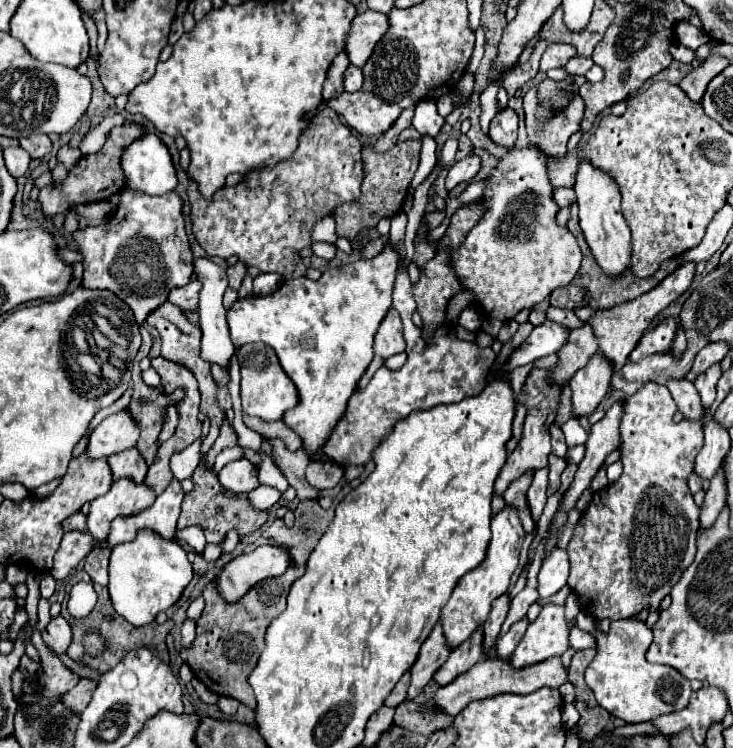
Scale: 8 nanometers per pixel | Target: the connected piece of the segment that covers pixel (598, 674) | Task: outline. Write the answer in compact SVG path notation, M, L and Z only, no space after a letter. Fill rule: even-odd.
M636 616L612 622L608 634L596 634L598 654L586 670L586 684L594 692L598 704L612 716L638 724L654 720L688 706L692 688L678 670L662 664L650 664L644 654L648 650L648 626Z

